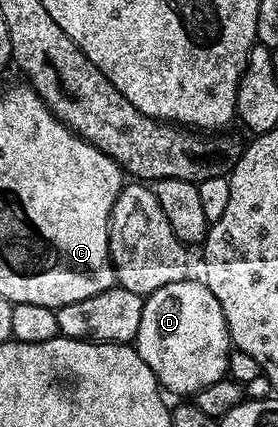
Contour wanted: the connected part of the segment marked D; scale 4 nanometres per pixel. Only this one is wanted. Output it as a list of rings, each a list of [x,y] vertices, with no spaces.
[[[201,279],[168,282],[168,286],[160,286],[160,290],[145,297],[142,305],[144,314],[140,316],[136,347],[140,358],[148,362],[152,374],[156,374],[159,385],[167,393],[175,392],[178,398],[190,398],[204,390],[204,386],[212,386],[212,382],[220,382],[227,375],[226,367],[232,345],[228,326],[224,322],[224,310],[220,310],[216,294],[212,294],[212,290],[208,290],[208,286]]]

